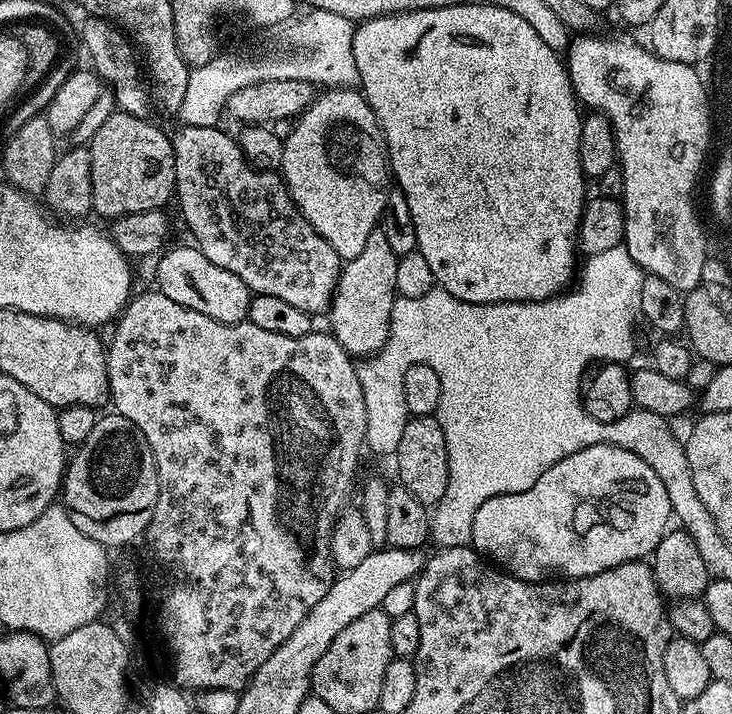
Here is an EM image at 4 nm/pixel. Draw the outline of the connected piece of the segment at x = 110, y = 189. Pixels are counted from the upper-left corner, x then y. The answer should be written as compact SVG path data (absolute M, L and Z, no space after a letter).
M115 111L87 145L90 154L92 212L115 218L163 209L176 191L174 150L169 133L164 133L144 116Z

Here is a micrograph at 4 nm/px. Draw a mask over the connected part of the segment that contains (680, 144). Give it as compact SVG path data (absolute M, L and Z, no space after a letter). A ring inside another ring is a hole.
M577 35L566 49L566 67L577 101L593 113L603 113L612 122L618 167L624 179L622 243L645 273L666 278L666 282L675 288L691 290L692 276L702 274L700 246L706 240L706 228L702 225L692 228L692 204L684 204L684 188L693 188L692 164L700 160L704 128L714 128L708 110L707 88L696 84L698 77L688 72L688 64L664 60L645 45L644 49L640 44L620 44L616 36L600 35ZM604 56L608 56L608 64L614 71L628 79L628 89L624 93L615 92L604 81Z

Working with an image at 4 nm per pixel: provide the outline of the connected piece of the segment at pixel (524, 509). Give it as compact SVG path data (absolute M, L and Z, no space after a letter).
M597 446L578 450L576 456L562 458L559 464L550 466L530 490L486 498L486 502L478 506L478 514L474 514L471 547L487 554L501 569L510 570L513 576L533 582L548 577L593 576L601 568L613 568L626 560L644 560L655 552L656 544L664 537L664 520L672 519L670 498L662 482L656 479L654 470L650 470L642 458L625 448Z

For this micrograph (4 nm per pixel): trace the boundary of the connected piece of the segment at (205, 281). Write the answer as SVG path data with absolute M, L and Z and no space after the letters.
M195 246L170 248L159 257L161 260L156 264L155 287L159 292L166 294L170 302L198 310L198 314L206 314L206 318L214 318L223 324L243 324L247 321L252 296L246 282L242 282L238 274L230 274L230 270L214 266L214 262L210 262L210 258L206 258L206 254L202 254Z

